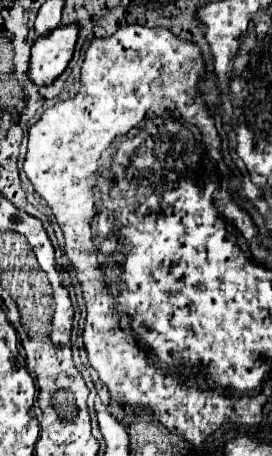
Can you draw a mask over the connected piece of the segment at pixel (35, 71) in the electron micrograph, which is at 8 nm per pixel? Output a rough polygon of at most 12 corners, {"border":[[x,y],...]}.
{"border":[[59,25],[31,47],[27,77],[53,85],[71,61],[77,25]]}

